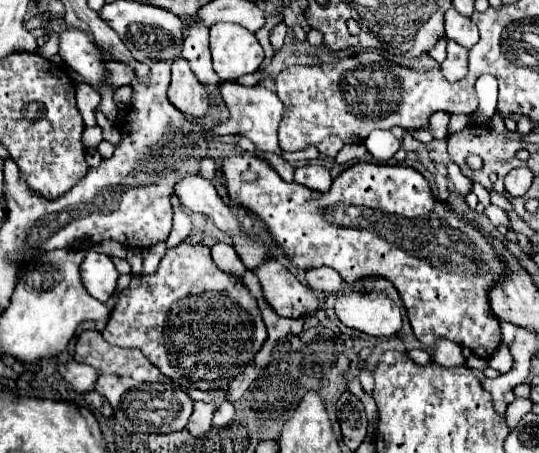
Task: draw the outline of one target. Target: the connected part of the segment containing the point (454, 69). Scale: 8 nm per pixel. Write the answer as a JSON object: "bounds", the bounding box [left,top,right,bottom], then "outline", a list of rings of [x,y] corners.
{"bounds":[441,39,469,81],"outline":[[[451,39],[447,41],[447,57],[441,65],[443,65],[443,75],[449,81],[457,81],[467,73],[467,53],[469,49],[463,49],[459,43]]]}

